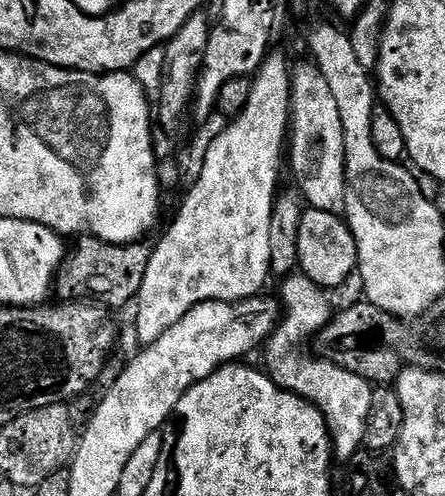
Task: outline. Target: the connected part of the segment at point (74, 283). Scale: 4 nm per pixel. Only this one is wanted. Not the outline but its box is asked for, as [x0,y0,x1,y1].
[53,236,152,307]

